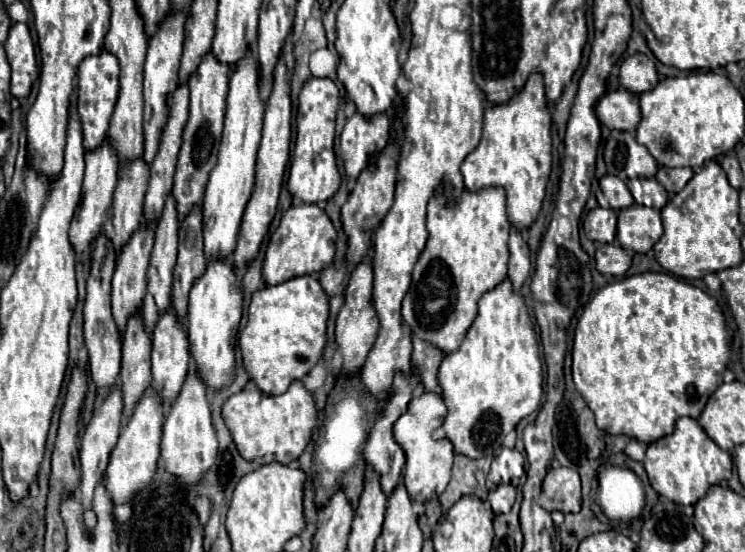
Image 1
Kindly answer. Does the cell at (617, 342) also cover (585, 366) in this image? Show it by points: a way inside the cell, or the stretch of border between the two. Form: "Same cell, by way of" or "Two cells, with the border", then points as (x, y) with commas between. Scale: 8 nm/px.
Same cell, by way of (612, 354), (599, 357)

